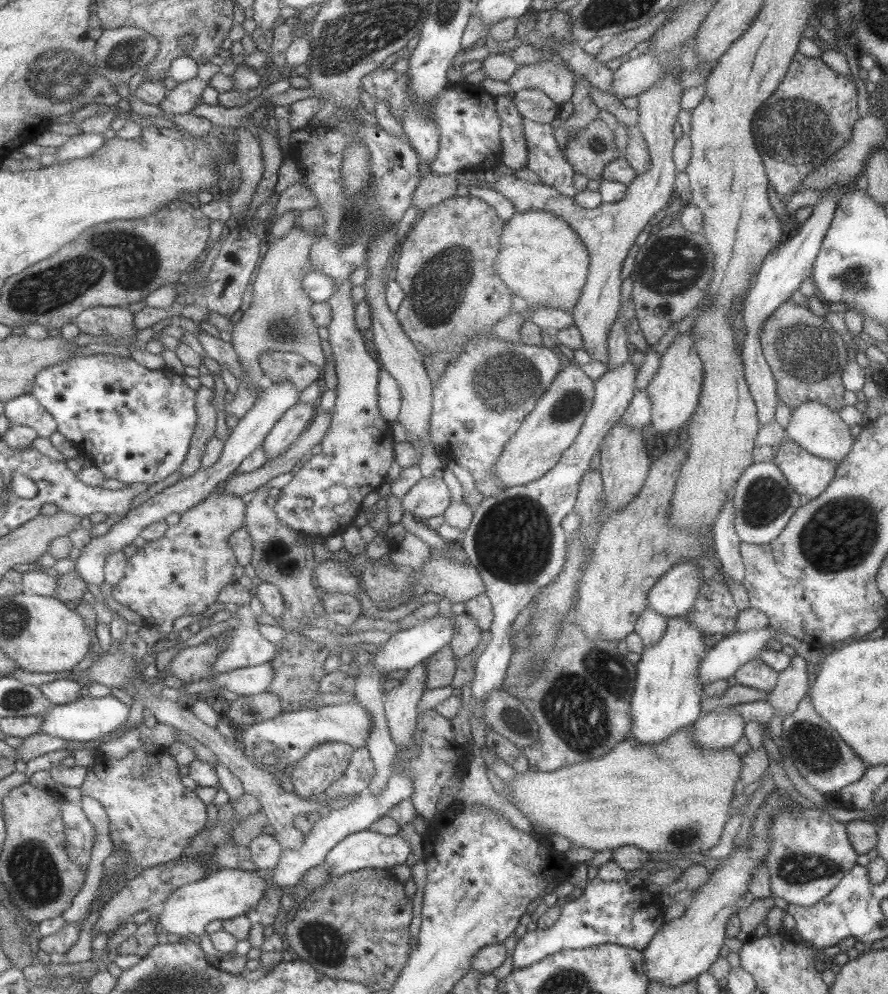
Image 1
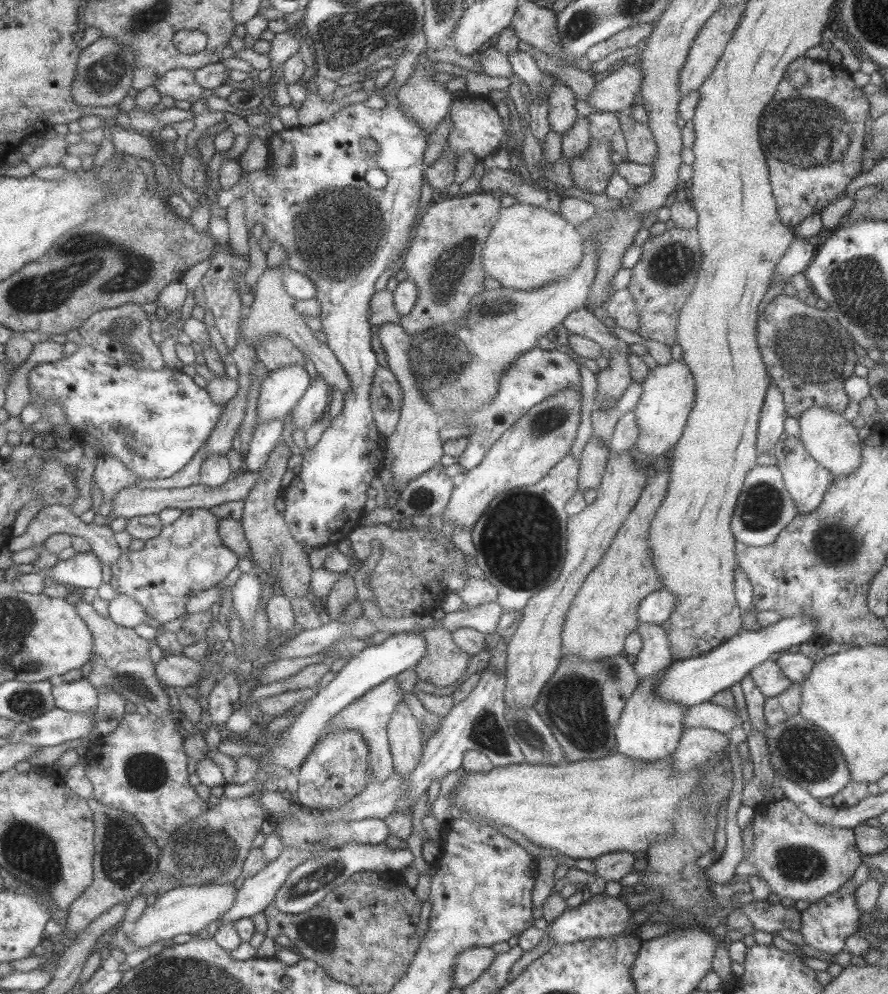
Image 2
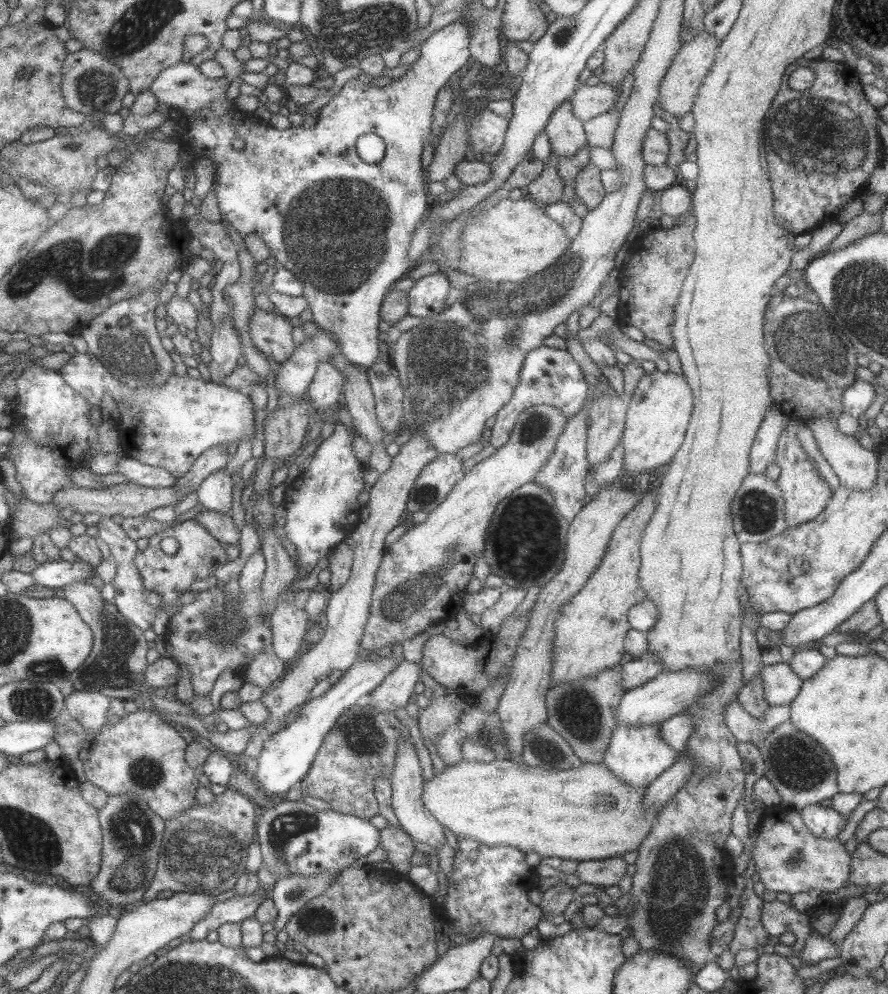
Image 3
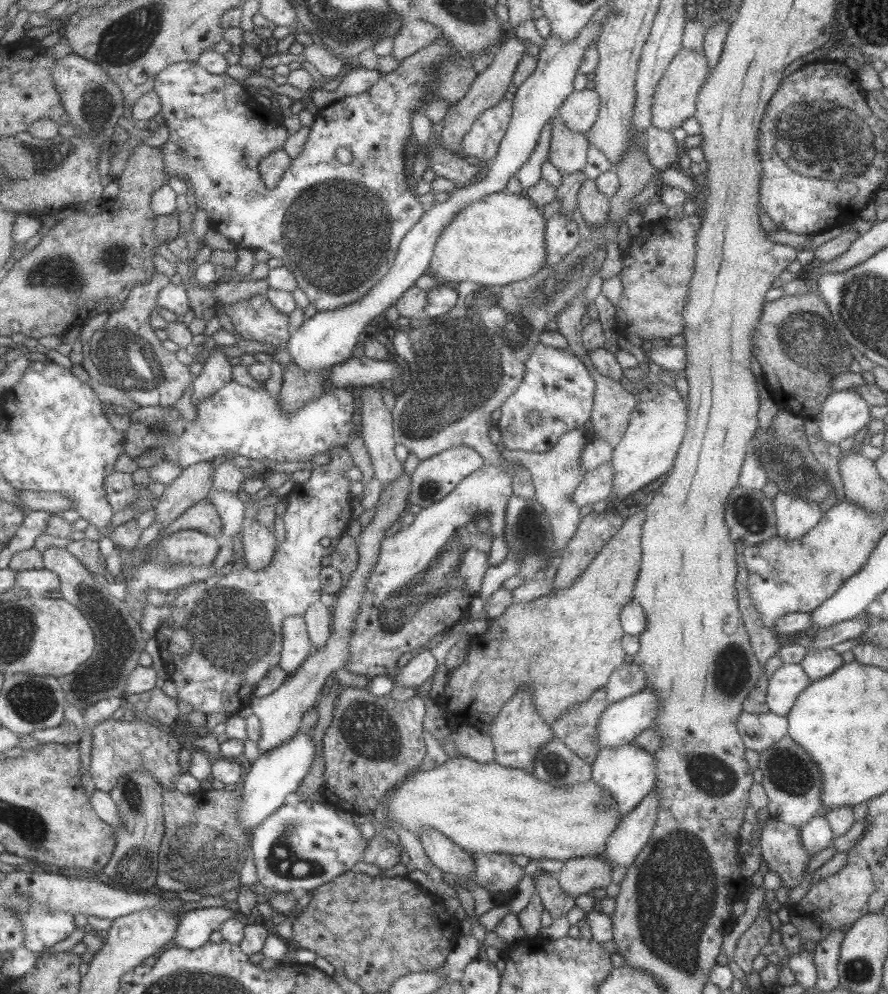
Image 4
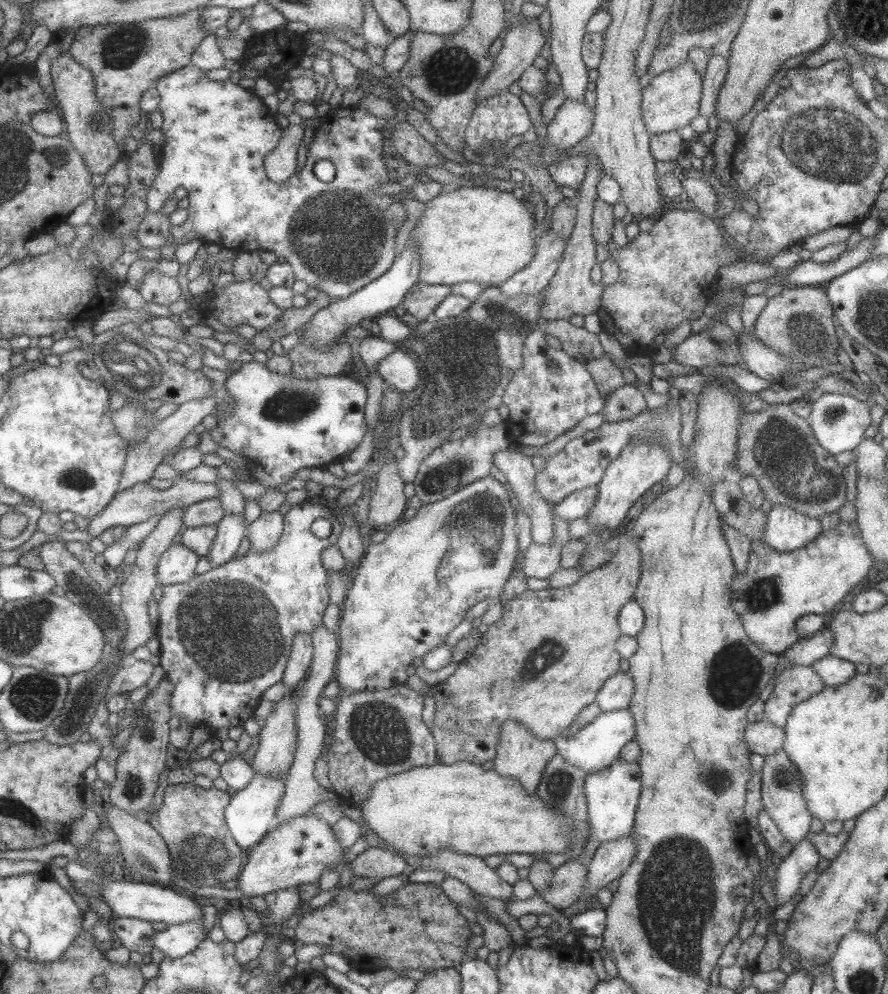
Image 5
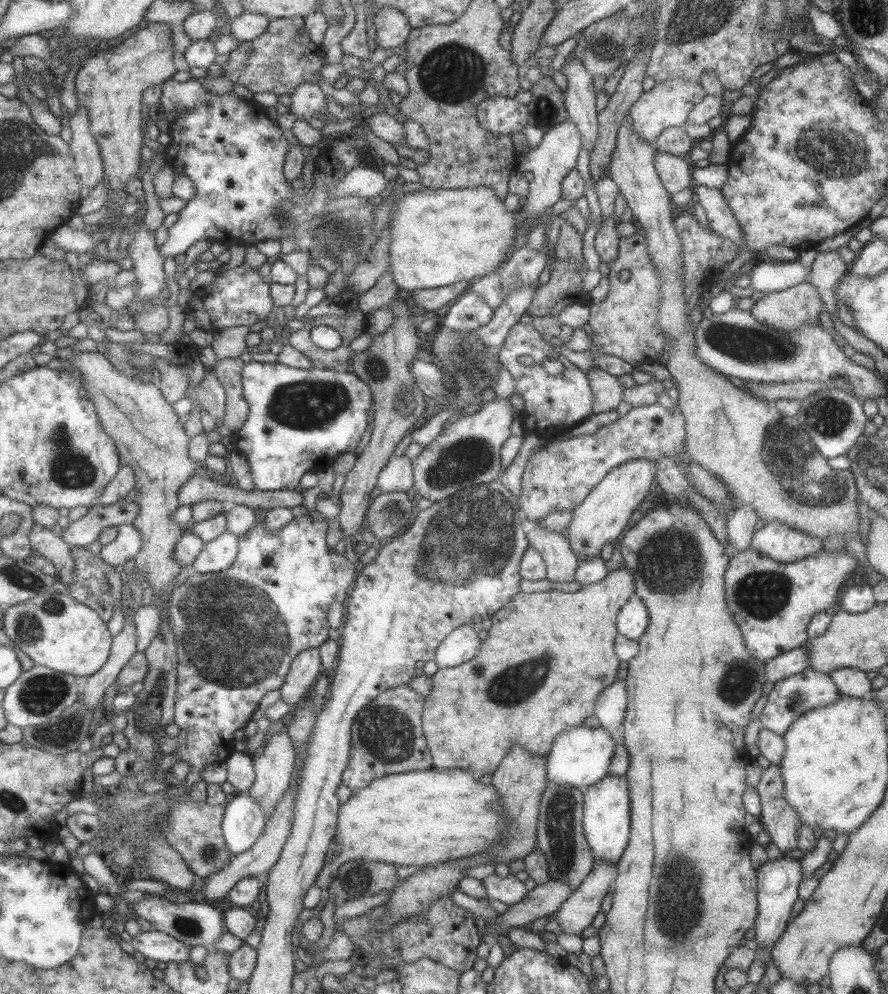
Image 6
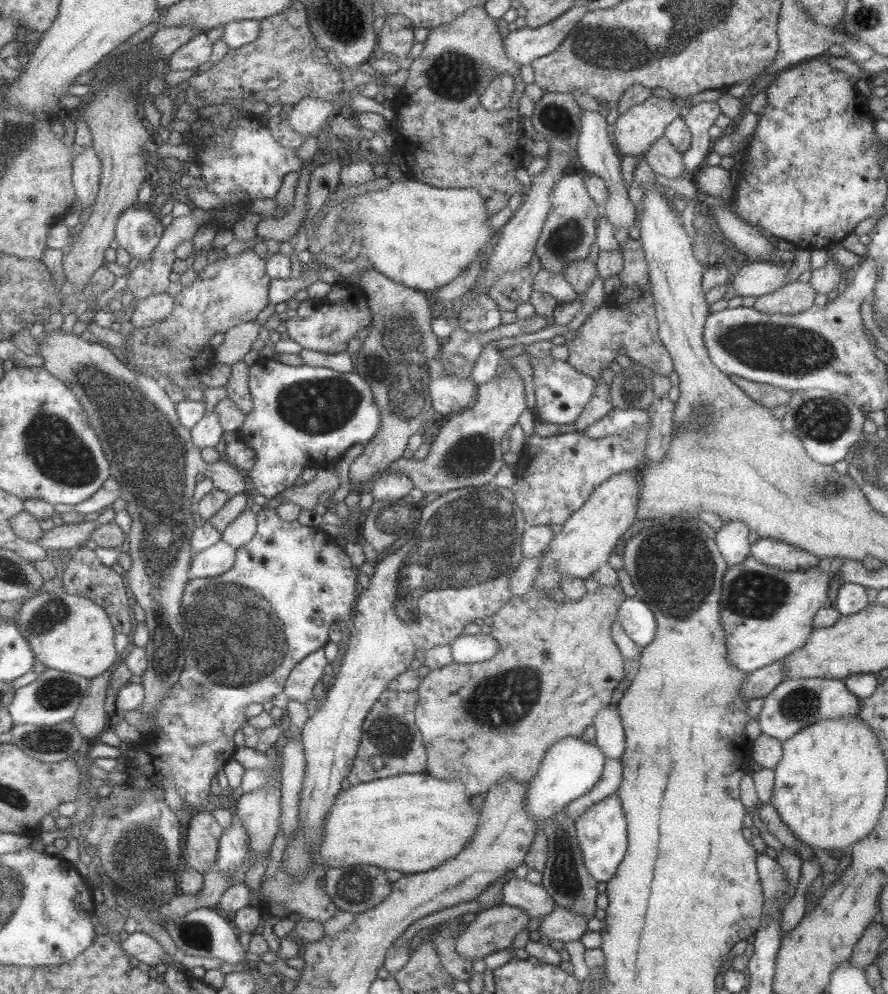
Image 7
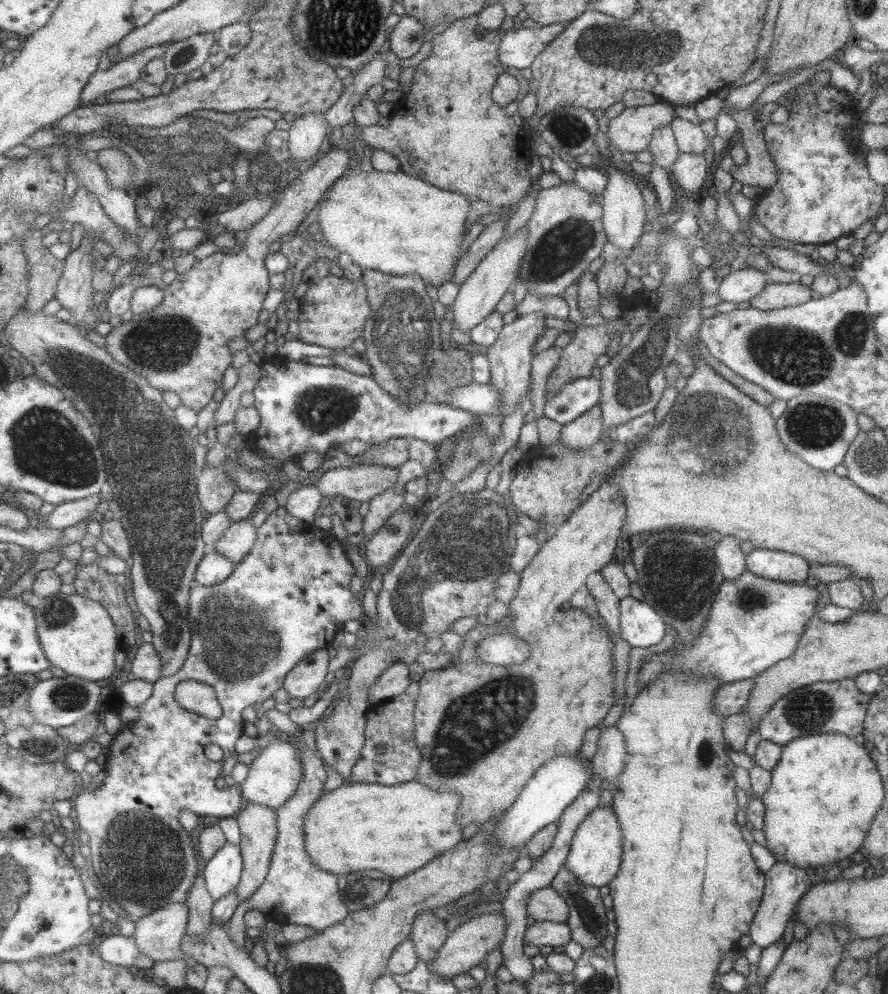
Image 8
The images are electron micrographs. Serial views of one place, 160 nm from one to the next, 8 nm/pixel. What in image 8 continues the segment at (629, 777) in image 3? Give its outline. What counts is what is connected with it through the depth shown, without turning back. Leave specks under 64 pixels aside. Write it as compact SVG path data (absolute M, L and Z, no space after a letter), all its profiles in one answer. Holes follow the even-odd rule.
M598 805L575 829L565 864L572 870L577 882L599 889L616 877L621 861L622 832L619 822L609 806Z

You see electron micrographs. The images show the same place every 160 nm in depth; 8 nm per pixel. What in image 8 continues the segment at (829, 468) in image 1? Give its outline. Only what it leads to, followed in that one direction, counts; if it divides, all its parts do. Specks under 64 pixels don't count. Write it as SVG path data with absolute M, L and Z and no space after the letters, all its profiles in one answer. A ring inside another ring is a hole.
M757 548L746 555L746 570L772 581L799 582L810 575L809 561L779 550Z

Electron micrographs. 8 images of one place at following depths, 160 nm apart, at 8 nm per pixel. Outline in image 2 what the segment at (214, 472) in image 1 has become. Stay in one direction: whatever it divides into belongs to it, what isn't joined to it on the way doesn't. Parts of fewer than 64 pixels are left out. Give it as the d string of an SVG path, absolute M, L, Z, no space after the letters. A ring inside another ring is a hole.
M283 366L267 372L259 387L255 427L271 421L283 421L311 384L300 366ZM91 552L75 553L68 560L59 560L56 566L43 572L44 577L51 577L63 584L84 588L101 586L102 564Z

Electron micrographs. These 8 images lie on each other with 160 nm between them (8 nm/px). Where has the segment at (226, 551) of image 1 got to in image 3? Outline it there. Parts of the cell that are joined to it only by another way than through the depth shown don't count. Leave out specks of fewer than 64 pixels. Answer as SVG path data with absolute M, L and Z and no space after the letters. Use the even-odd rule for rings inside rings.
M187 519L180 523L174 523L165 527L148 538L148 546L145 550L137 551L134 557L134 567L141 579L143 592L154 592L160 600L157 608L162 612L172 608L176 602L182 601L187 588L195 580L203 580L221 565L228 562L225 556L225 548L214 536L211 536L204 526L195 519ZM165 536L174 538L178 542L175 554L165 555L159 547L159 541Z

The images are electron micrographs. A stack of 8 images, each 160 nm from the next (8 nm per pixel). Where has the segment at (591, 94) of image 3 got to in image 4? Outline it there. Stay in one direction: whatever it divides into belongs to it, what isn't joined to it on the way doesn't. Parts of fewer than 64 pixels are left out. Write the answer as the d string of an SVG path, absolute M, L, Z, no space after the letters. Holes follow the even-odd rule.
M593 89L573 91L559 107L558 114L570 131L586 133L596 121L600 98Z

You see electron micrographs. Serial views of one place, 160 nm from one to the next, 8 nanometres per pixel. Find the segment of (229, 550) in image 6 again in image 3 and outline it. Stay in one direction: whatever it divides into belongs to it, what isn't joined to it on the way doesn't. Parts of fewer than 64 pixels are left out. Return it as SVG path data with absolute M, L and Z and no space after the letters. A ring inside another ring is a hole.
M219 469L203 478L197 485L195 494L203 508L230 514L231 490L233 490L231 477L225 469Z

